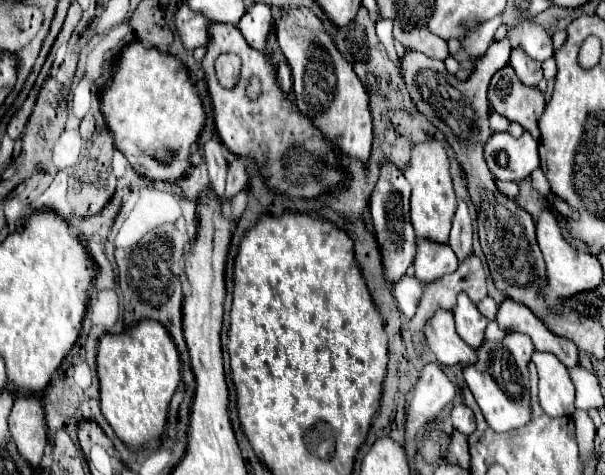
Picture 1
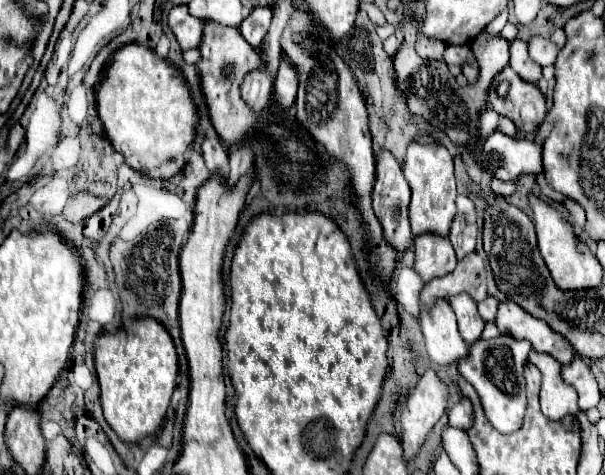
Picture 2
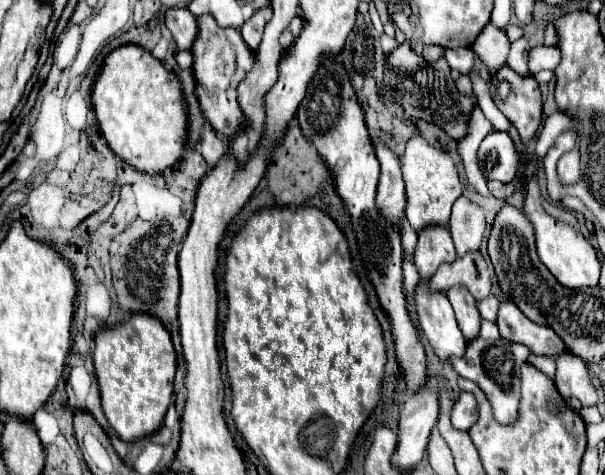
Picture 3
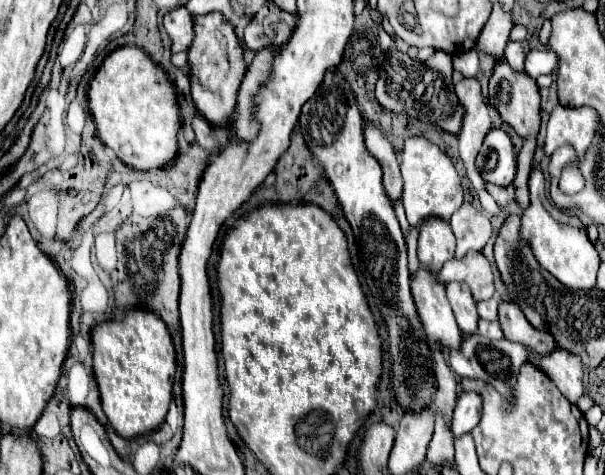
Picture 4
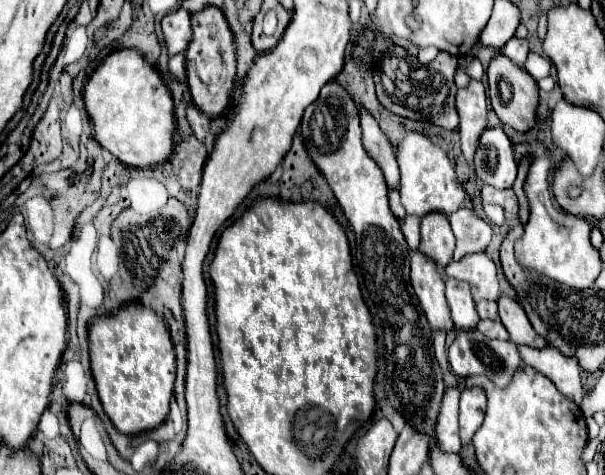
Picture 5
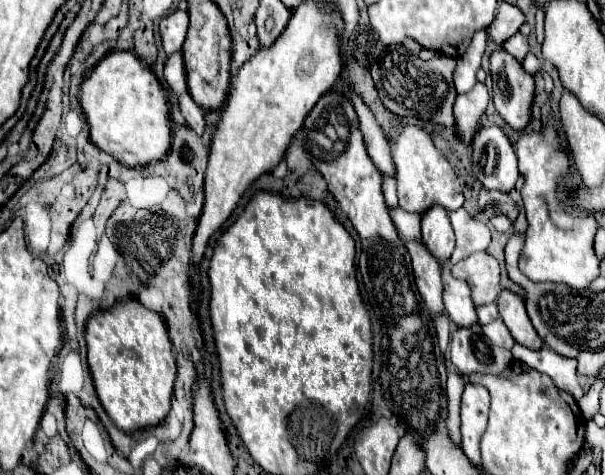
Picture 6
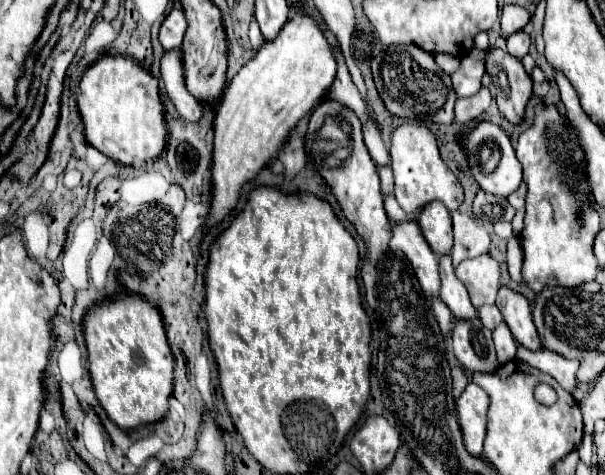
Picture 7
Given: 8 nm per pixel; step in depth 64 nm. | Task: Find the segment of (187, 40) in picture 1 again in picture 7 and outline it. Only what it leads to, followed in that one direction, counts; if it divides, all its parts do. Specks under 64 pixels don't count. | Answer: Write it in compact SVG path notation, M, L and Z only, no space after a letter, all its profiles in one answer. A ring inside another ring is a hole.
M172 10L162 26L160 26L160 44L164 46L164 50L178 50L182 46L182 38L186 32L186 16L182 10Z

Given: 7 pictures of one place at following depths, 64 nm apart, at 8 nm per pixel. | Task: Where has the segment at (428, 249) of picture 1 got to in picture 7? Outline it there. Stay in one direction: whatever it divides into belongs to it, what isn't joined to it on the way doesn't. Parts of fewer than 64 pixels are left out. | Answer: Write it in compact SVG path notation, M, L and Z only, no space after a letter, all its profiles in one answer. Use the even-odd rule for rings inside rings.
M440 202L428 204L418 216L420 230L434 254L444 256L452 250L452 220L450 212Z

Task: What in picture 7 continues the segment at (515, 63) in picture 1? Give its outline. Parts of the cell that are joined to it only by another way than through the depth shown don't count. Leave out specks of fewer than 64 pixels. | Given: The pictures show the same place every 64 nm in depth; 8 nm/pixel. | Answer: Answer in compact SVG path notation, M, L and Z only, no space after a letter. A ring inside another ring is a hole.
M520 30L520 32L512 34L512 36L508 36L506 44L508 44L508 52L512 56L516 56L518 60L522 60L528 54L528 48L530 48L530 36Z

